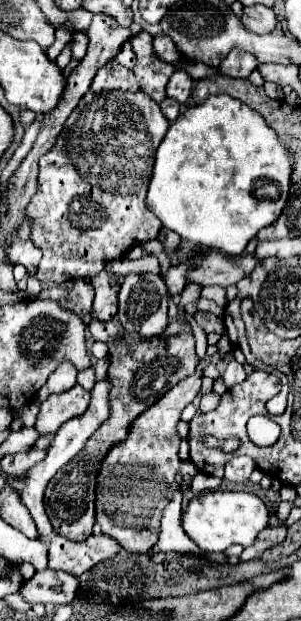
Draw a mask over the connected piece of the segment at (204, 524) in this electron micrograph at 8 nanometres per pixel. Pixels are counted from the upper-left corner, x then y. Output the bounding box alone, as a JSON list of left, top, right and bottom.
[182,491,270,553]

